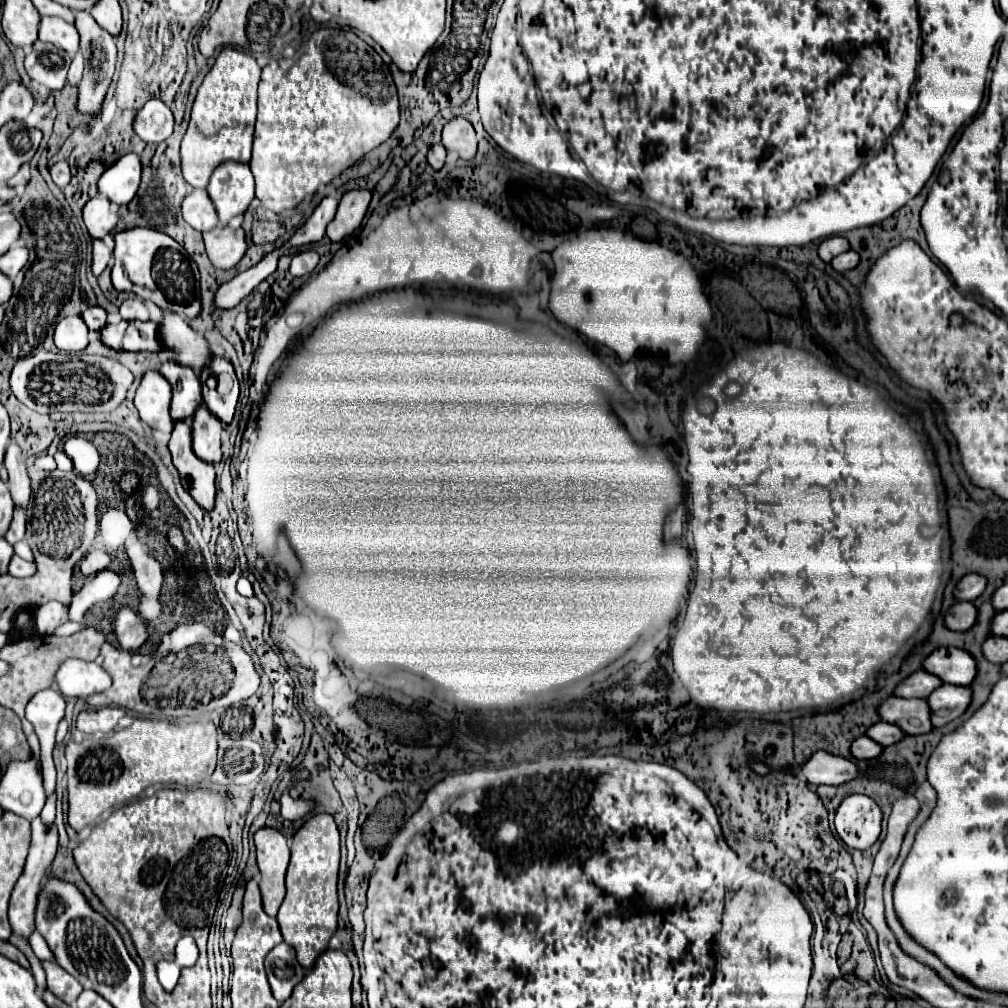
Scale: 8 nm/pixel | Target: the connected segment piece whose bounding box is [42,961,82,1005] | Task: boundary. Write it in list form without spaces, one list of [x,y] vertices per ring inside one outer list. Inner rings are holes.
[[[44,961],[42,967],[44,967],[44,971],[46,971],[48,989],[50,989],[56,997],[60,997],[64,1003],[74,1005],[74,1003],[76,1003],[76,997],[78,997],[80,991],[82,991],[82,985],[80,985],[72,975],[66,975],[66,971],[62,971],[62,967],[58,967],[58,963]]]

